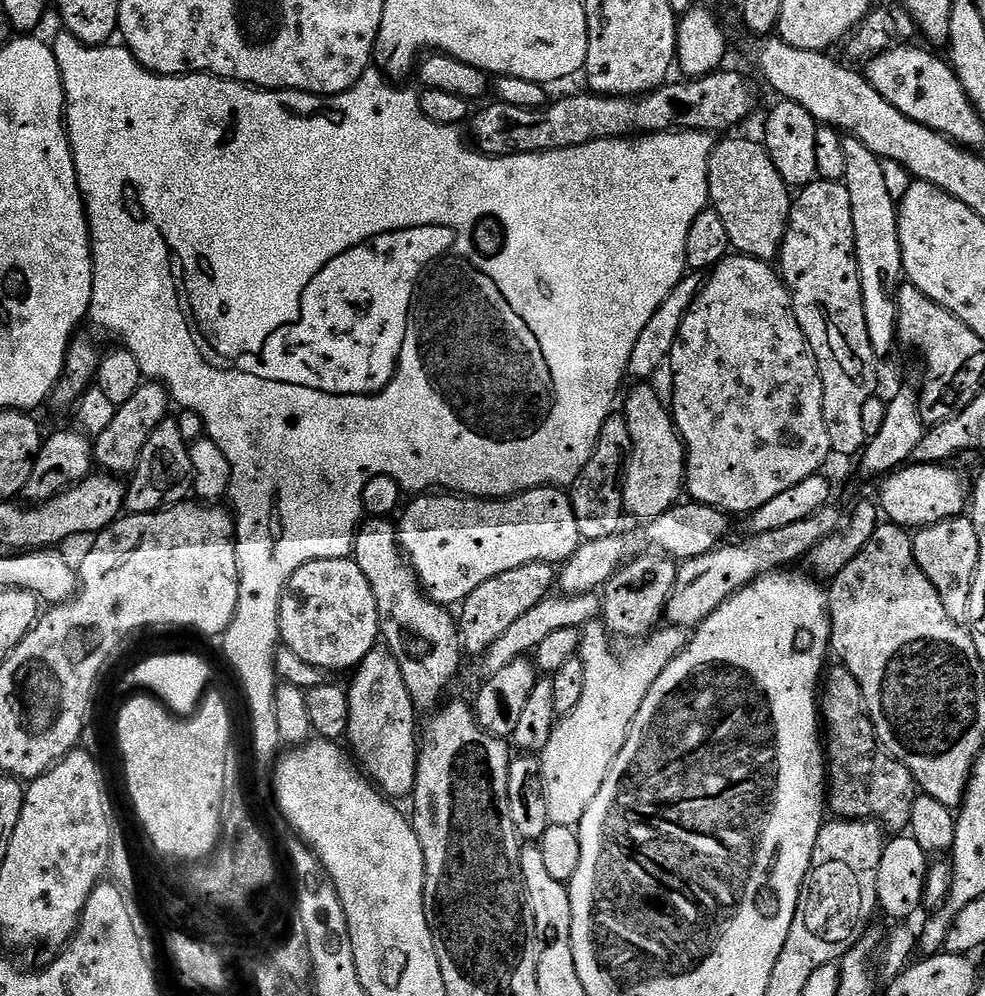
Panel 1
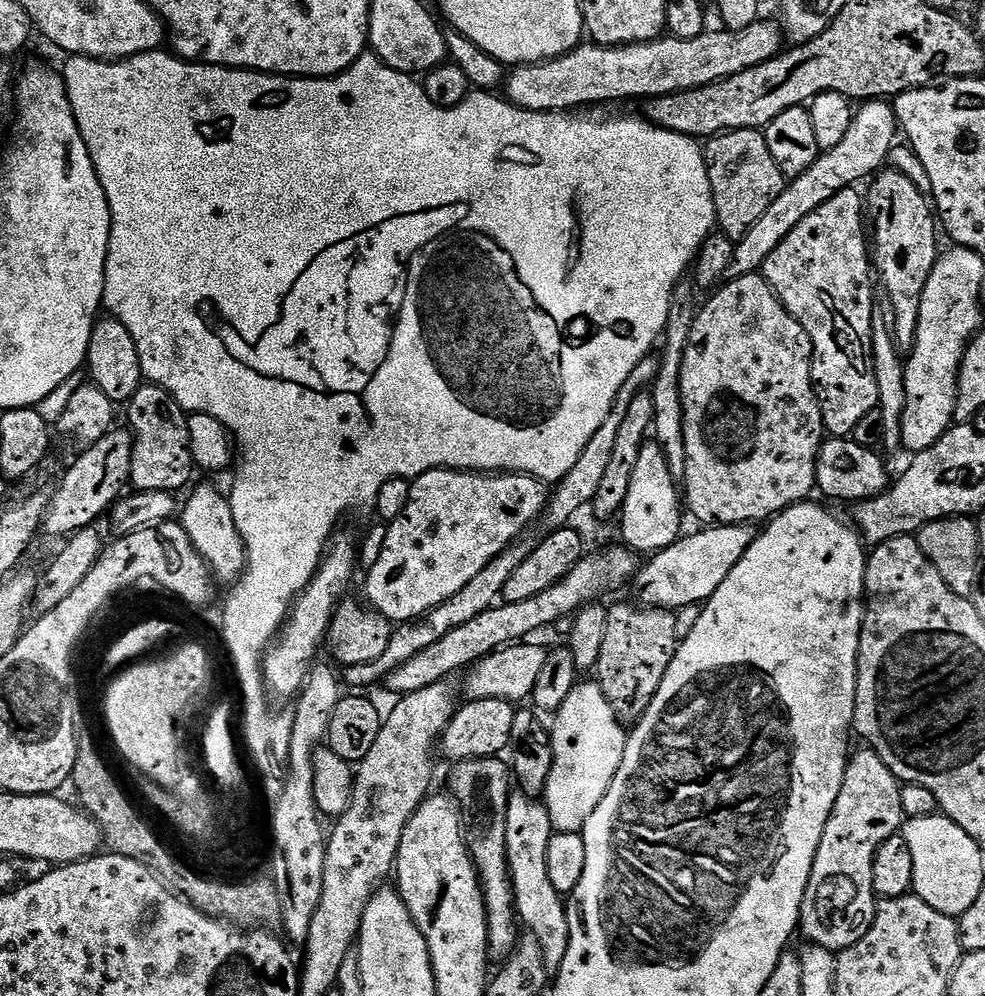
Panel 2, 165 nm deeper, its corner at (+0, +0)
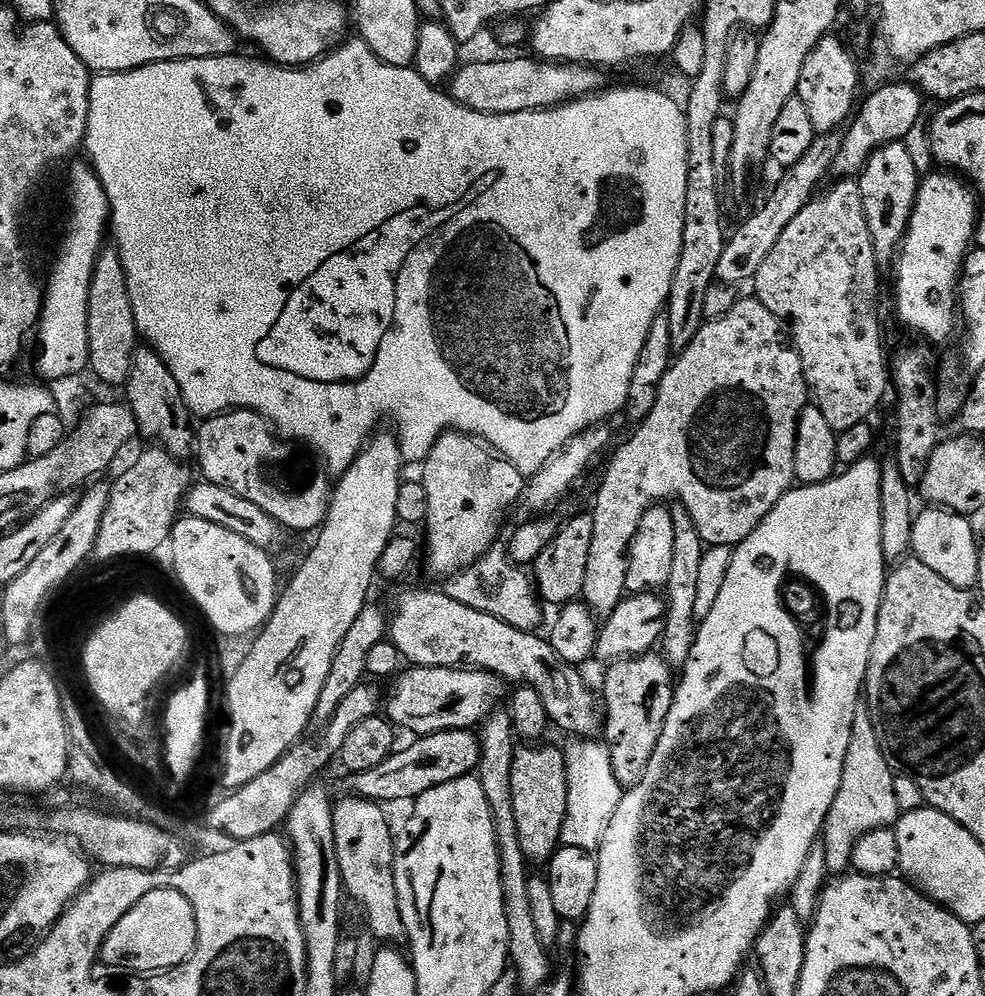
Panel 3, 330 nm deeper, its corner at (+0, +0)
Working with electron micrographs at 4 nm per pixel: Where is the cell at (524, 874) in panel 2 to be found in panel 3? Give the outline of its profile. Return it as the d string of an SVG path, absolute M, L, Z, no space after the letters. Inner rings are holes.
M528 742L517 747L514 766L510 773L510 787L514 793L514 818L518 821L518 839L522 846L522 854L533 865L540 864L540 866L547 865L557 848L561 847L560 835L564 825L564 815L568 809L568 775L564 753L559 747L551 748L544 743L548 742L537 744Z

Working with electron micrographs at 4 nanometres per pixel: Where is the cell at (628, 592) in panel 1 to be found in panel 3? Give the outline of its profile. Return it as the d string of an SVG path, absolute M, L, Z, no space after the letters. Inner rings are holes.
M655 651L609 663L607 668L608 673L604 676L604 688L602 687L602 740L608 746L614 778L618 778L621 786L631 786L642 778L654 754L654 746L658 746L658 738L662 736L662 726L672 705L674 670L663 655Z

